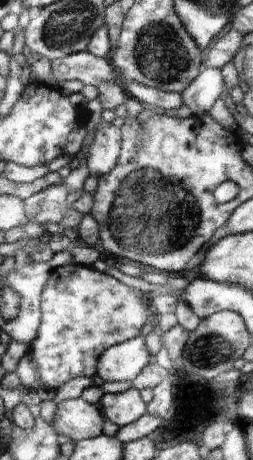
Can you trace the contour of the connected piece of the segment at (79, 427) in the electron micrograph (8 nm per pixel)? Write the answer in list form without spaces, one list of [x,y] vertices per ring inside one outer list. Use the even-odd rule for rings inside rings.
[[[78,397],[56,403],[51,425],[58,435],[66,436],[68,441],[77,443],[82,439],[102,435],[104,420],[99,405]]]

